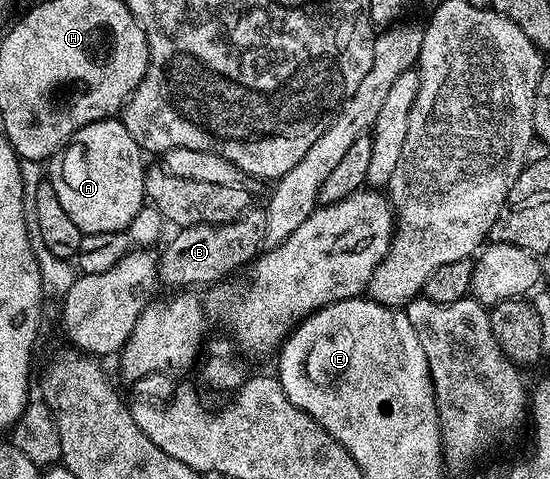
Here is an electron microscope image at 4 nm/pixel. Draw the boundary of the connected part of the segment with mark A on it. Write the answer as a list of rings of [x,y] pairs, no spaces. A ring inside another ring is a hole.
[[[109,118],[82,126],[82,130],[68,141],[62,155],[51,157],[51,164],[50,183],[54,186],[54,194],[58,194],[62,210],[70,214],[80,232],[122,232],[146,207],[146,153],[134,138],[130,138],[130,130],[126,130],[123,119]]]

